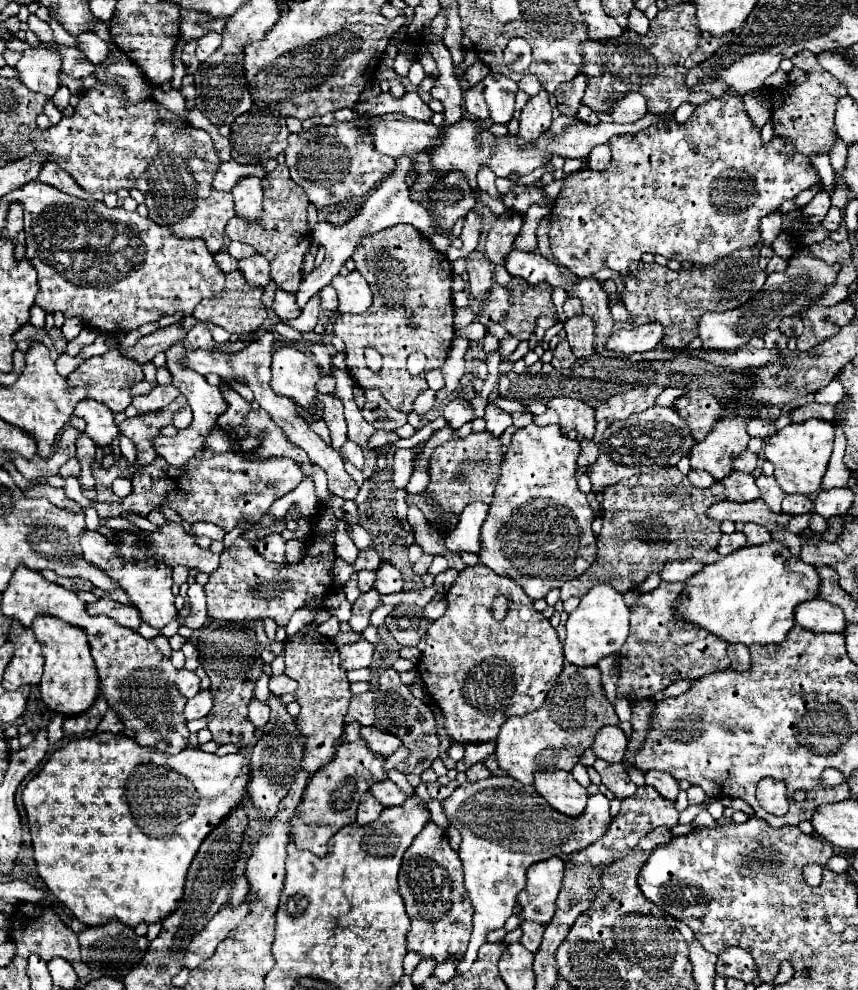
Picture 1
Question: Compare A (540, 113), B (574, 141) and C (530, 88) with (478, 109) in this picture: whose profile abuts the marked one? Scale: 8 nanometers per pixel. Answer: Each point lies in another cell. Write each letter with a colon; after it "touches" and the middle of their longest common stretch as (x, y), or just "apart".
A: apart
B: touches (478, 119)
C: apart

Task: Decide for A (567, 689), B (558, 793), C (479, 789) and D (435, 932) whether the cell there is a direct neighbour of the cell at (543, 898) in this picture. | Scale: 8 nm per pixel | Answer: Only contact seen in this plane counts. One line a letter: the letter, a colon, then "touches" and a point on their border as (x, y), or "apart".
A: apart
B: apart
C: touches (526, 877)
D: apart

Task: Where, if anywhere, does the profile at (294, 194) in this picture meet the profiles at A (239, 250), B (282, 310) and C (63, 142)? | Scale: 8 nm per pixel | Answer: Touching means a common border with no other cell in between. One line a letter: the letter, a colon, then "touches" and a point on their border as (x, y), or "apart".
A: touches (247, 243)
B: touches (285, 290)
C: touches (226, 224)

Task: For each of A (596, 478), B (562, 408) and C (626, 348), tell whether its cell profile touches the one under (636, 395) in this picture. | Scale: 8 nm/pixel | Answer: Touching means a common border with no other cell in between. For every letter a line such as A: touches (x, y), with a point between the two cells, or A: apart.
A: touches (632, 415)
B: touches (594, 415)
C: apart

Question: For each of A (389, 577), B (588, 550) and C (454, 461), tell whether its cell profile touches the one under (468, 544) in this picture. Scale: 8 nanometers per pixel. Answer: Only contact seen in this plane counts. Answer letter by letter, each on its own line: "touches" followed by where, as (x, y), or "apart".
A: apart
B: touches (480, 528)
C: touches (471, 502)

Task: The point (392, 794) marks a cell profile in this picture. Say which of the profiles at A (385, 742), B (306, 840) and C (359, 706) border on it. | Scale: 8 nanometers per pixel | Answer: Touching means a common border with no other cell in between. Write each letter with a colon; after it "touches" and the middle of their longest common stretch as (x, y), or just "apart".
A: apart
B: touches (376, 783)
C: apart

